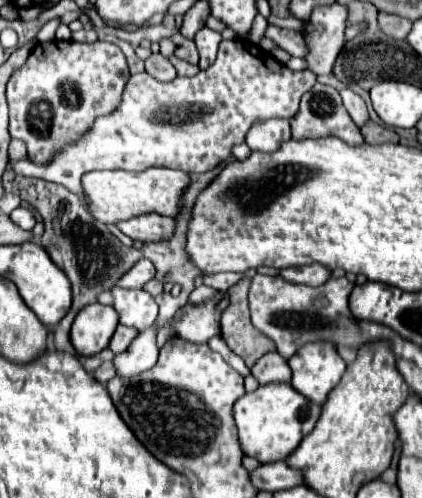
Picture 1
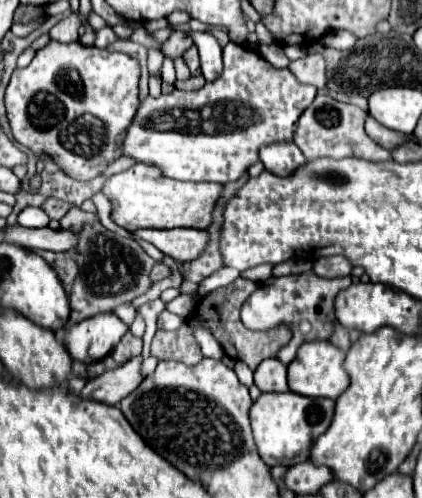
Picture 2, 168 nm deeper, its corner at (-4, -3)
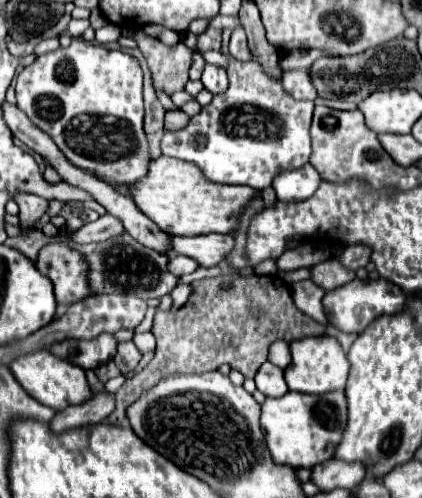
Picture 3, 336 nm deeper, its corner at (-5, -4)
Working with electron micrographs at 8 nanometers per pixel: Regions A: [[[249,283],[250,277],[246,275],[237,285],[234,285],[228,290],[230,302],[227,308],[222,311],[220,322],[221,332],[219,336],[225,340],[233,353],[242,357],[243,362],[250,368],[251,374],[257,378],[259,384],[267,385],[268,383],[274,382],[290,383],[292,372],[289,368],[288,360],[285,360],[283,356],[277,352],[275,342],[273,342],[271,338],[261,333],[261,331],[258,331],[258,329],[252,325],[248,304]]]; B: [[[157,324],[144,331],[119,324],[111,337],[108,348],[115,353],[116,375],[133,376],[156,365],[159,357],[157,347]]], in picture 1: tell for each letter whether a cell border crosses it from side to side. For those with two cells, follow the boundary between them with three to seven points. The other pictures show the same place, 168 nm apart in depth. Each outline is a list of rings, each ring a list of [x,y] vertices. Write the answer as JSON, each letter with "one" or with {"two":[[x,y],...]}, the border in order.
{"A":{"two":[[276,350],[265,352],[250,368]]},"B":{"two":[[138,332],[130,341],[128,347],[115,355]]}}

